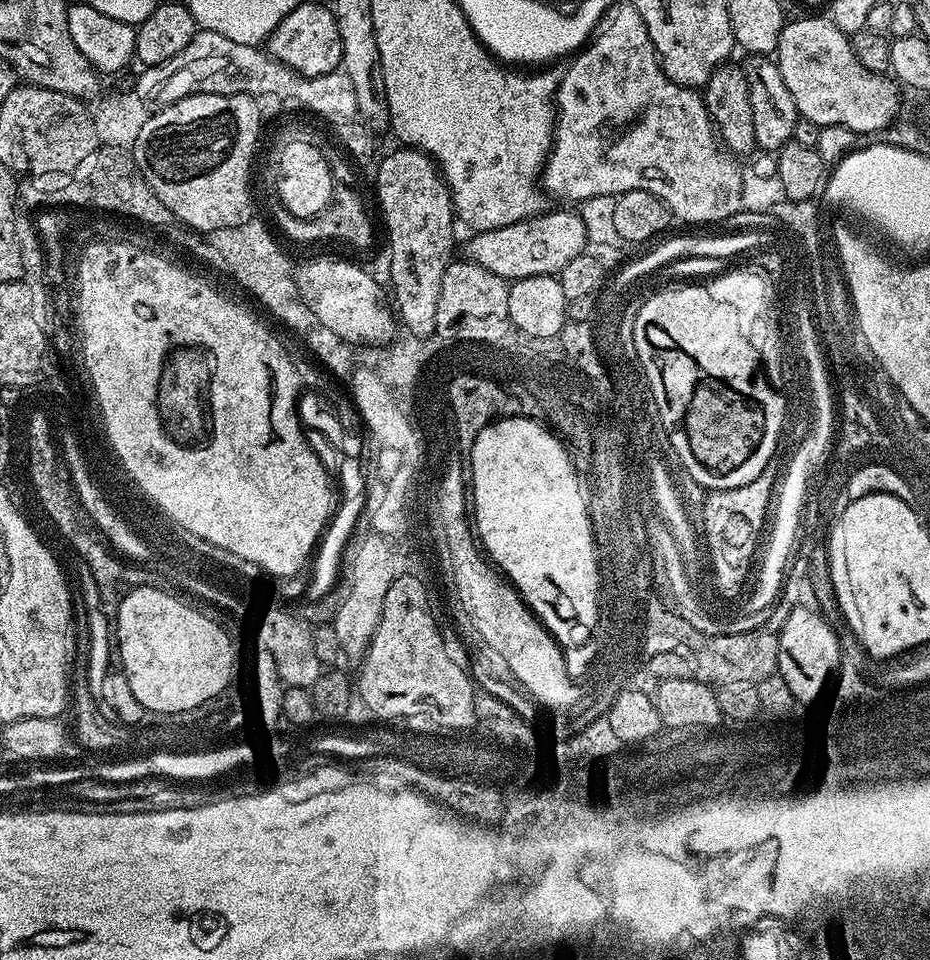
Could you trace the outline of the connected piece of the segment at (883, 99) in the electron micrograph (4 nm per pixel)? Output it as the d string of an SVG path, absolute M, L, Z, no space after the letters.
M808 14L805 20L789 19L784 25L778 38L778 46L774 53L776 65L782 70L782 82L790 89L794 98L794 106L800 111L801 117L814 122L820 129L826 126L846 126L851 132L883 133L885 128L890 128L900 115L900 92L902 88L895 79L879 72L866 70L862 62L852 50L849 33L840 29L830 18L824 20L820 14Z

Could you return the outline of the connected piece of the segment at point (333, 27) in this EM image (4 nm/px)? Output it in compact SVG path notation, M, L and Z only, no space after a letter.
M301 2L272 31L266 41L266 51L272 59L294 69L299 76L321 76L337 71L342 64L343 44L333 9L327 3Z

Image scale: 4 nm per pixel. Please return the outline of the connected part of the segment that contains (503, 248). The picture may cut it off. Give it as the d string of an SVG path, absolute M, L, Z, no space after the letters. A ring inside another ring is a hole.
M545 210L540 215L514 222L510 226L485 232L473 231L471 235L464 244L463 259L490 270L490 274L498 274L498 278L509 282L531 276L558 274L562 266L570 262L570 258L580 256L590 244L583 218L575 211Z

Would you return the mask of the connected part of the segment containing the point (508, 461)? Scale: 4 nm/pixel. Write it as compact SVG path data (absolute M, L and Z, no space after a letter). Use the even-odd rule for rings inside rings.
M524 416L494 419L478 434L471 449L470 504L473 509L476 507L474 527L484 532L484 540L496 552L496 560L509 568L526 602L551 611L552 604L564 600L563 611L582 626L587 620L599 618L596 597L600 594L600 577L596 574L596 564L590 562L588 523L582 522L587 502L583 500L580 483L560 437L539 420Z

